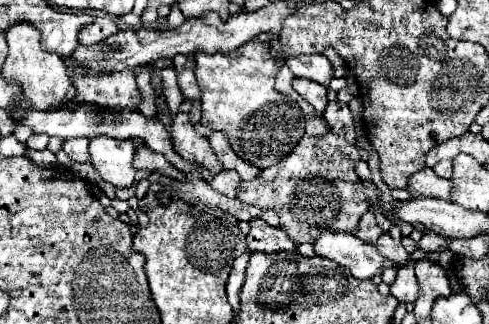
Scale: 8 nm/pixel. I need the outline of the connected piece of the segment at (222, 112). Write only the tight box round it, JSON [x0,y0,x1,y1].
[195,38,305,168]

